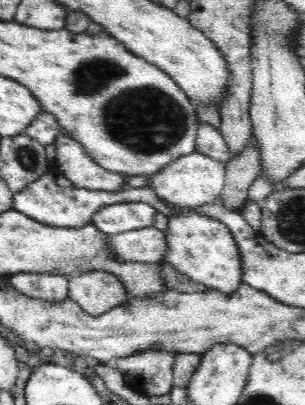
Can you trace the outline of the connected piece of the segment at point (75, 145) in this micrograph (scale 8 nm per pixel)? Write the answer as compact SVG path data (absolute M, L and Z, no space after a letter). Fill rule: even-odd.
M60 134L55 146L55 166L76 187L108 192L124 189L125 176L98 165L72 136Z

